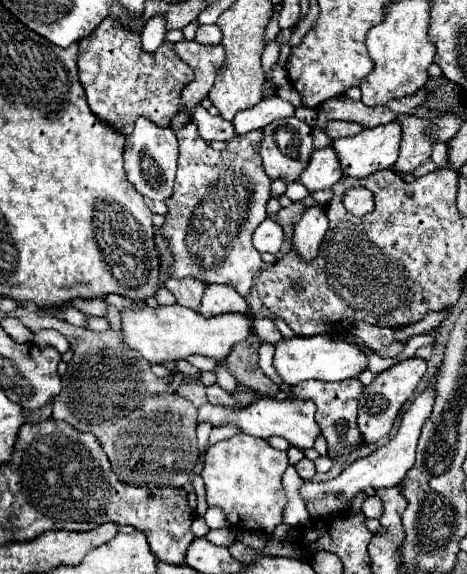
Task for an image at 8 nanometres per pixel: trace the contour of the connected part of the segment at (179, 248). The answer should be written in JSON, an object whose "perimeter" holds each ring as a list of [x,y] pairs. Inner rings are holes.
{"perimeter":[[[194,121],[176,135],[180,155],[174,197],[164,201],[168,213],[160,227],[174,259],[170,277],[192,277],[204,285],[224,283],[246,297],[262,265],[260,253],[252,245],[252,233],[268,217],[266,203],[272,185],[272,179],[262,171],[262,159],[258,153],[262,131],[258,129],[230,139],[224,151],[214,151],[196,133]]]}

